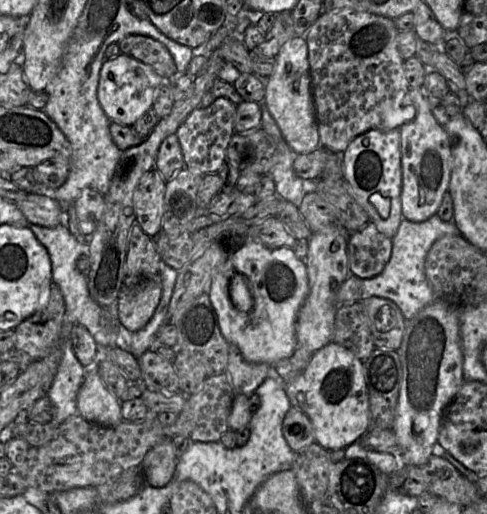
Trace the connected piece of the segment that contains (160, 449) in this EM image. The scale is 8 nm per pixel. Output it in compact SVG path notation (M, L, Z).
M165 438L146 454L142 462L146 483L155 488L165 487L174 479L177 463L172 439Z

